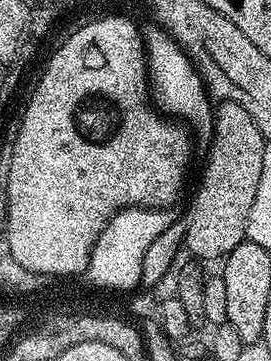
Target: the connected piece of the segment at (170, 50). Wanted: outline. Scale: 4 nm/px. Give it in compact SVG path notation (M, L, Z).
M149 22L149 25L141 28L141 39L145 41L145 63L149 65L149 86L156 107L164 115L176 118L182 125L188 126L195 136L197 131L202 142L212 140L215 104L195 65L189 61L171 33L156 22Z

